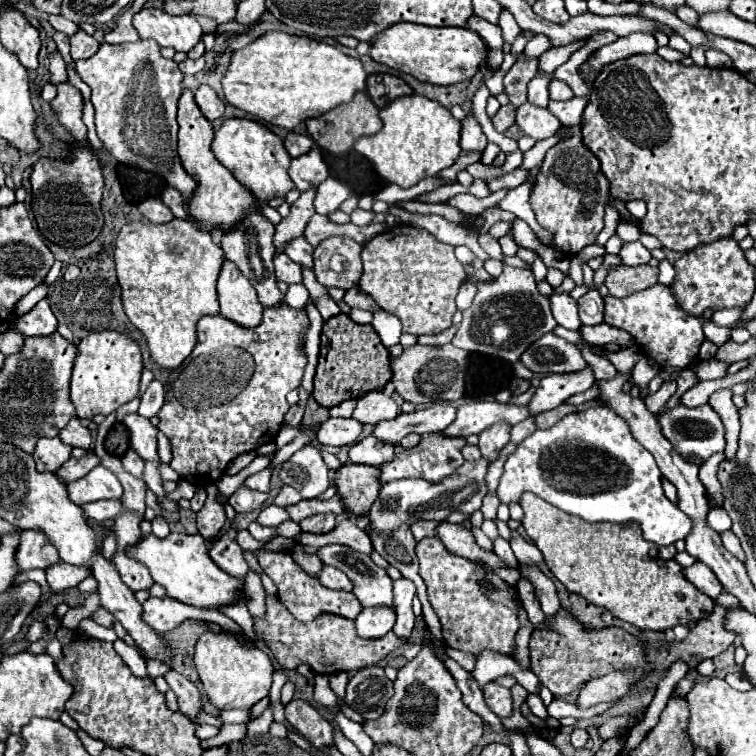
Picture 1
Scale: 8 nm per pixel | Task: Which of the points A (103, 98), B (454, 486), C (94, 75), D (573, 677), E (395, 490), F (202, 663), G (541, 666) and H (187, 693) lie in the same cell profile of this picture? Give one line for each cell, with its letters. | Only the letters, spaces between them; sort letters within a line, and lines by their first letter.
A C
B E
D G
F
H

